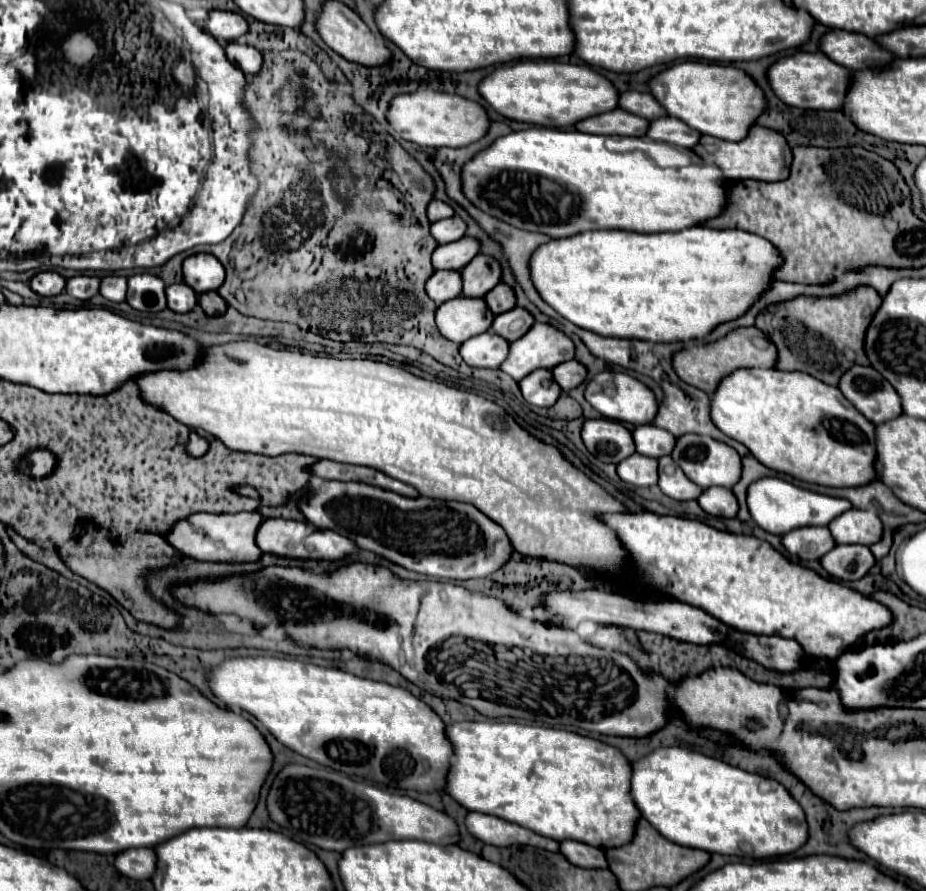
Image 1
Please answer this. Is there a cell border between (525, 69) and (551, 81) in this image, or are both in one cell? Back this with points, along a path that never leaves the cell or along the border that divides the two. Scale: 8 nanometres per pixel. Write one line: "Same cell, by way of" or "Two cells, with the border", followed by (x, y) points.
Same cell, by way of (551, 80)

